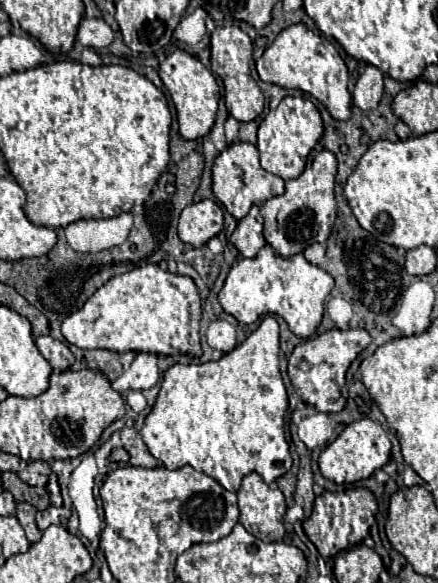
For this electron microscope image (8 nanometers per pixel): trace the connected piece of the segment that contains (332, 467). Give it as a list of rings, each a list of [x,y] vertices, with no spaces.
[[[359,419],[347,425],[341,431],[341,435],[321,451],[319,469],[321,469],[321,475],[333,483],[341,483],[341,485],[355,483],[371,477],[377,469],[385,467],[389,461],[389,455],[391,455],[391,441],[385,429],[371,419]]]

